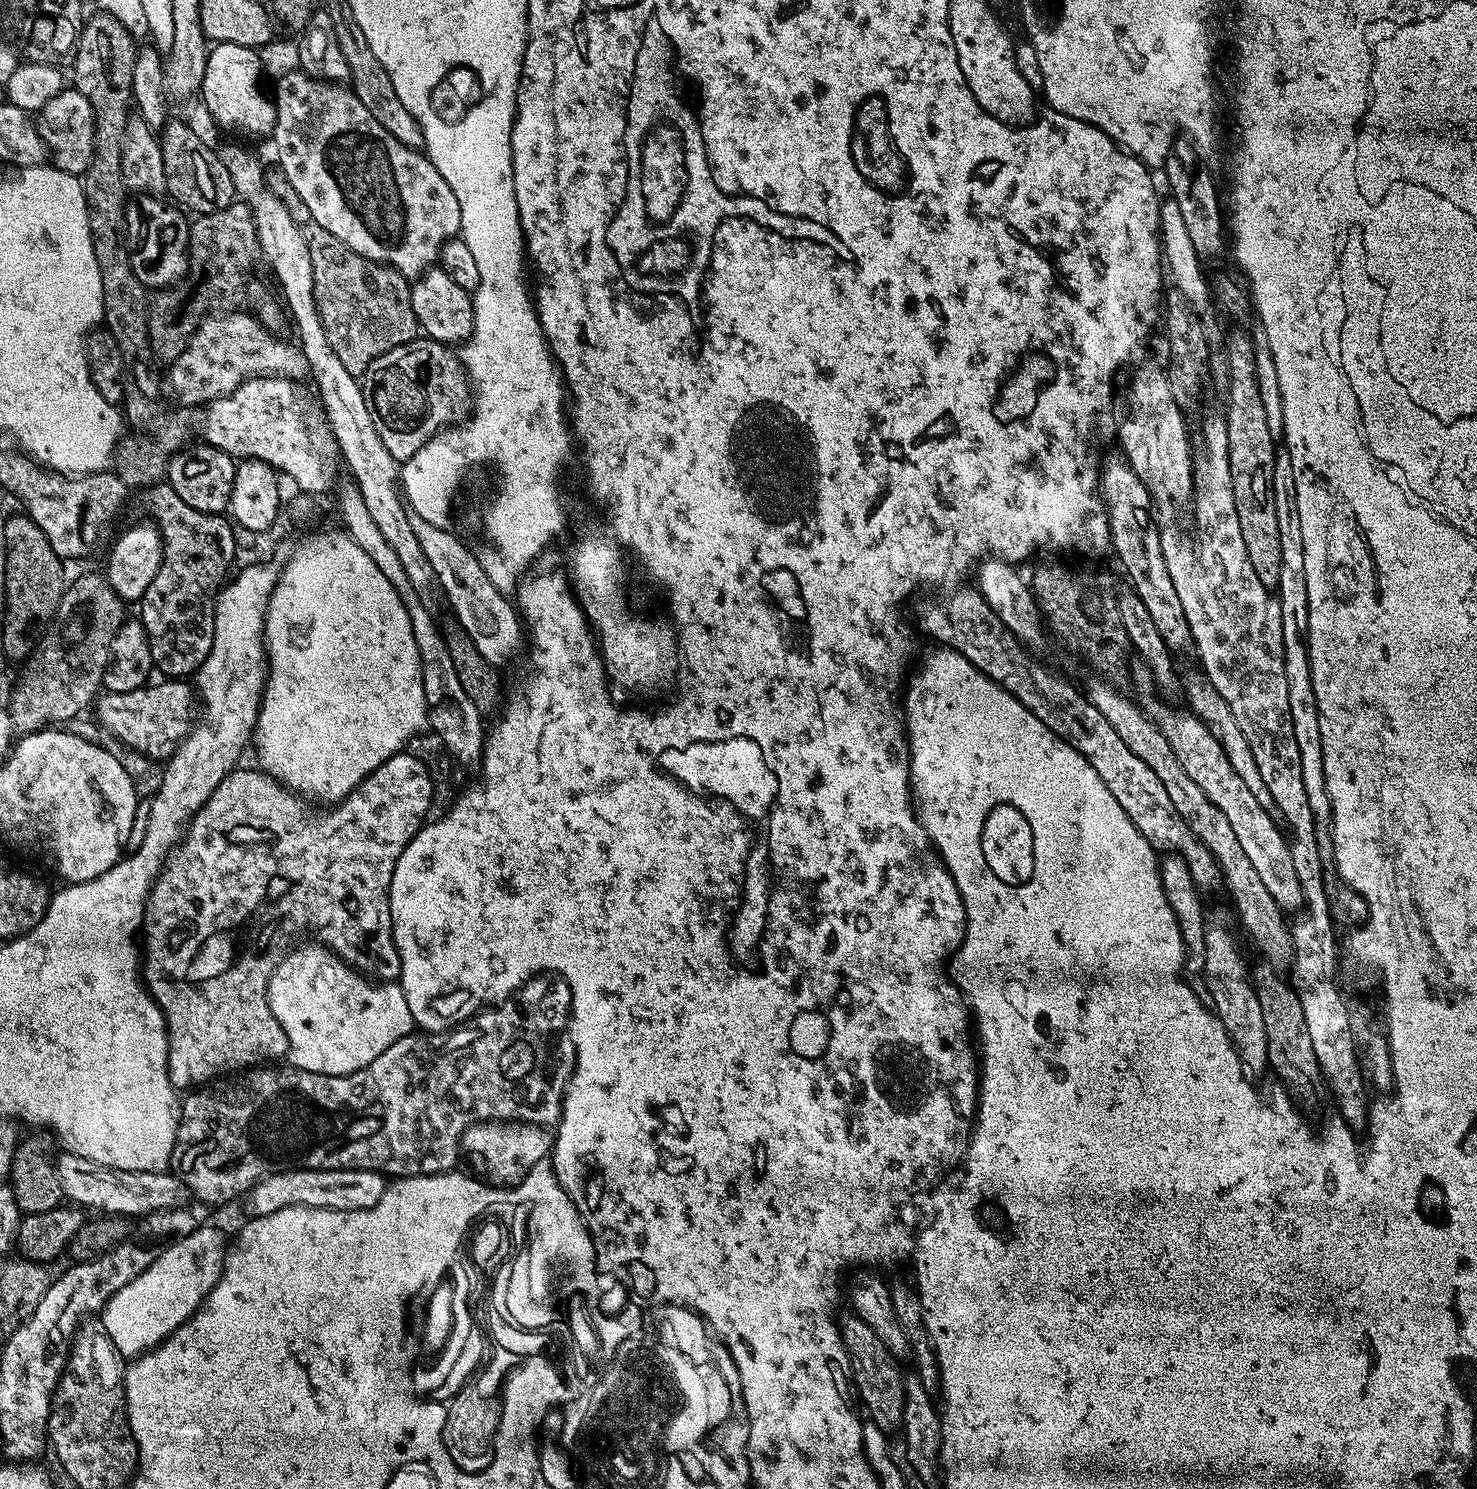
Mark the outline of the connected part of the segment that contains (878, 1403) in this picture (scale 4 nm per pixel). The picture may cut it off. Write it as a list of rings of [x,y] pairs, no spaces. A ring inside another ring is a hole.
[[[846,1312],[839,1317],[840,1337],[846,1346],[850,1376],[856,1391],[870,1412],[871,1421],[878,1425],[884,1433],[891,1433],[892,1428],[898,1428],[902,1423],[905,1404],[904,1376],[900,1372],[897,1359],[889,1354],[885,1344],[866,1325],[864,1319],[856,1313]]]

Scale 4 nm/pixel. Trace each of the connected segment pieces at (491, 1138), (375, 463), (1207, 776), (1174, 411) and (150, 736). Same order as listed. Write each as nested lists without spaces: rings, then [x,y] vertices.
[[[481,1121],[463,1132],[460,1150],[463,1159],[472,1166],[485,1183],[493,1187],[510,1187],[520,1183],[532,1166],[547,1159],[555,1144],[555,1135],[545,1127],[524,1121]]]
[[[236,144],[221,147],[219,153],[222,166],[230,170],[237,197],[245,201],[252,210],[260,256],[263,263],[266,262],[272,267],[272,272],[280,283],[279,295],[286,305],[287,315],[291,323],[292,320],[296,323],[296,332],[300,335],[298,347],[308,363],[310,380],[316,383],[316,388],[320,391],[320,404],[324,407],[325,418],[328,419],[327,431],[342,460],[344,458],[348,463],[348,468],[352,471],[351,479],[358,486],[362,500],[366,502],[366,510],[370,510],[378,530],[382,530],[382,538],[386,538],[386,542],[390,542],[390,547],[394,549],[394,554],[398,554],[398,562],[402,562],[402,570],[406,570],[410,586],[414,586],[423,604],[435,605],[436,596],[438,600],[438,585],[434,566],[430,566],[430,561],[422,551],[422,546],[418,544],[413,527],[410,526],[409,509],[406,507],[398,479],[398,460],[396,464],[395,458],[392,457],[393,449],[386,443],[385,437],[378,434],[374,418],[370,410],[366,410],[361,381],[353,372],[346,370],[342,362],[338,362],[338,354],[334,354],[330,338],[326,338],[326,330],[322,326],[322,318],[318,314],[314,298],[314,268],[310,262],[310,250],[303,227],[290,214],[288,204],[280,201],[264,185],[264,168],[254,153],[247,152]]]
[[[1136,662],[1133,668],[1131,665],[1130,676],[1131,672],[1132,680],[1136,683],[1136,692],[1140,695],[1138,700],[1144,712],[1166,736],[1170,746],[1173,747],[1174,754],[1177,755],[1178,762],[1181,763],[1183,770],[1186,770],[1186,774],[1202,788],[1210,802],[1214,802],[1214,805],[1218,806],[1223,814],[1226,814],[1235,837],[1242,842],[1243,851],[1250,858],[1251,865],[1262,878],[1263,885],[1266,886],[1271,897],[1285,913],[1299,912],[1304,906],[1302,882],[1298,882],[1294,862],[1290,862],[1285,833],[1277,824],[1273,813],[1264,808],[1262,802],[1258,802],[1258,798],[1254,798],[1254,793],[1246,787],[1246,782],[1242,782],[1242,778],[1238,778],[1234,766],[1230,766],[1230,758],[1226,758],[1218,738],[1214,738],[1209,725],[1203,724],[1192,711],[1185,710],[1183,707],[1181,707],[1182,709],[1171,708],[1170,705],[1163,704],[1159,700],[1159,698],[1161,699],[1159,695],[1151,696],[1151,692],[1154,692],[1153,678],[1151,670],[1145,663]]]
[[[1144,366],[1137,370],[1128,390],[1126,414],[1118,430],[1119,449],[1130,462],[1143,485],[1152,496],[1153,507],[1163,519],[1172,517],[1177,504],[1184,506],[1191,503],[1193,494],[1194,450],[1190,448],[1190,436],[1186,426],[1185,411],[1180,408],[1171,393],[1167,373],[1163,367]]]
[[[176,678],[161,681],[128,693],[109,692],[101,695],[94,704],[95,719],[112,731],[121,743],[129,749],[137,748],[140,753],[159,762],[169,759],[180,741],[188,735],[192,726],[192,700],[194,704],[194,692],[187,681]]]

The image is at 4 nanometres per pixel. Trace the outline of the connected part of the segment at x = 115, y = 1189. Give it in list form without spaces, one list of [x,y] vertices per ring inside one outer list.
[[[61,1151],[55,1157],[58,1180],[62,1182],[64,1200],[85,1210],[97,1208],[97,1213],[125,1218],[141,1218],[156,1211],[179,1208],[189,1199],[190,1193],[185,1188],[179,1175],[171,1171],[139,1172],[138,1170],[118,1170],[114,1166],[102,1166],[90,1162],[73,1152]]]

